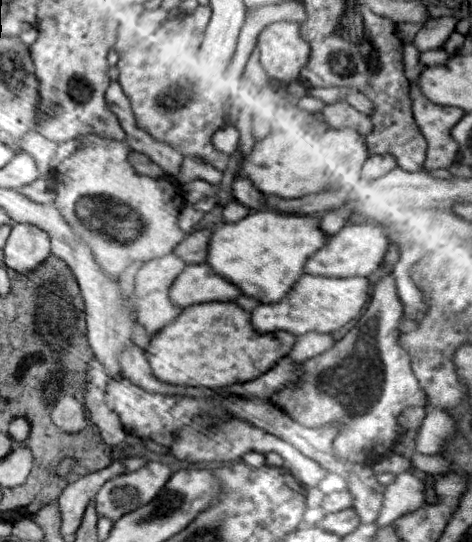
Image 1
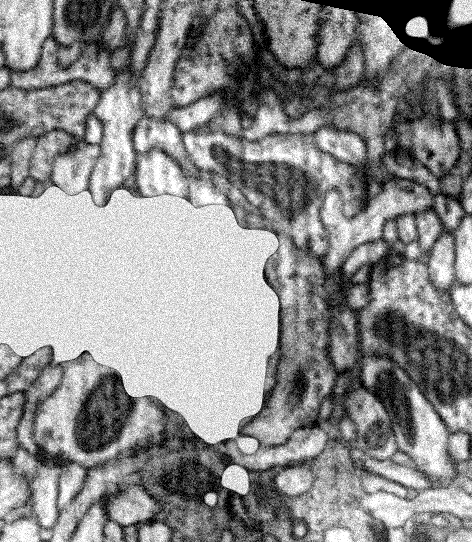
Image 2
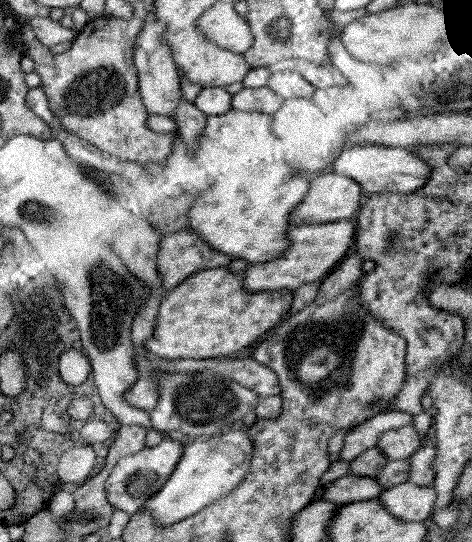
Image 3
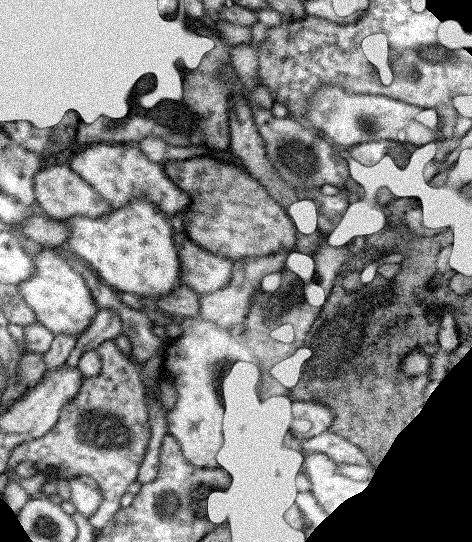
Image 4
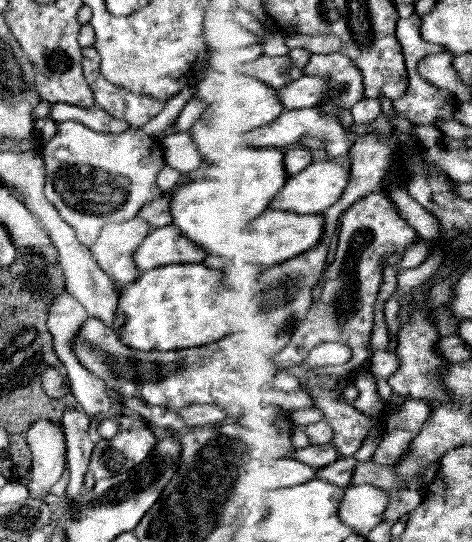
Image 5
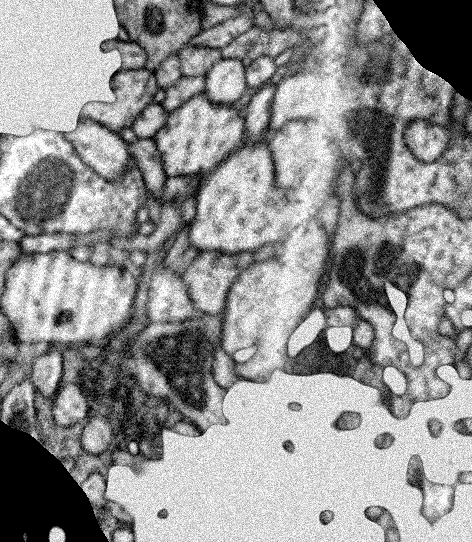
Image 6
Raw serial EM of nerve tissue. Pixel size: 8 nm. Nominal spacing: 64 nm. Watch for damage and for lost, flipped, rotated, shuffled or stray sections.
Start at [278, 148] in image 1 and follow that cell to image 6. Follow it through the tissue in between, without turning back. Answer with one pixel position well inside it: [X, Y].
[198, 135]

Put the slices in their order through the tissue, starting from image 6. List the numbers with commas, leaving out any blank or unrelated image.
6, 3, 4, 1, 2, 5

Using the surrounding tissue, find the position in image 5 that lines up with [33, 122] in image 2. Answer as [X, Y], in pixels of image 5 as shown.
[364, 46]

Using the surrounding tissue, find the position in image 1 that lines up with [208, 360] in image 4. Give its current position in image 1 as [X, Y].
[141, 219]

